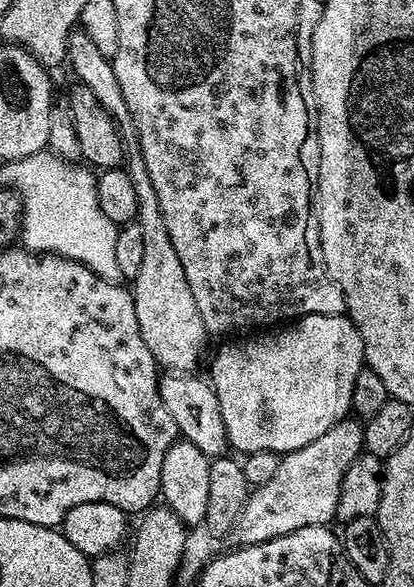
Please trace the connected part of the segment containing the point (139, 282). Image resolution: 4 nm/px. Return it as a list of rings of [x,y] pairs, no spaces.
[[[74,31],[67,40],[66,64],[71,65],[75,72],[74,80],[89,87],[99,106],[115,122],[120,138],[126,142],[125,168],[129,179],[133,179],[133,192],[137,195],[137,223],[144,234],[143,261],[133,278],[137,327],[141,327],[141,339],[145,339],[145,347],[149,347],[160,370],[191,373],[198,370],[195,368],[203,357],[209,334],[205,323],[201,323],[197,303],[193,303],[193,291],[189,291],[189,283],[185,279],[185,270],[181,268],[181,259],[177,259],[173,239],[169,239],[169,231],[165,231],[165,215],[161,215],[161,203],[157,203],[157,191],[153,188],[153,179],[149,179],[149,167],[145,167],[145,159],[139,150],[135,124],[129,115],[129,107],[125,107],[125,95],[121,95],[121,87],[117,84],[112,58],[101,55],[89,35]]]

